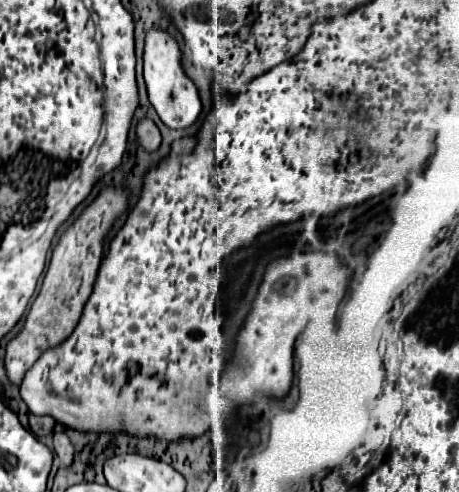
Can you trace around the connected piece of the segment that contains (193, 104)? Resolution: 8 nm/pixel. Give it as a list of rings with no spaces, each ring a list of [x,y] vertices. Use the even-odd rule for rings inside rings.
[[[149,30],[147,32],[143,74],[145,74],[149,102],[157,110],[161,122],[173,130],[189,128],[201,112],[201,100],[199,100],[197,88],[181,70],[181,52],[179,52],[177,42],[169,34],[165,34],[161,30]]]

